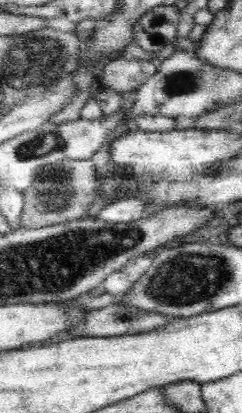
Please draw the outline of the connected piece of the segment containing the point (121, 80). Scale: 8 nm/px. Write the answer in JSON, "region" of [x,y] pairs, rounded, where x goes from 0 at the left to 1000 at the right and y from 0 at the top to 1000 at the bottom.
{"region":[[[529,138],[459,145],[446,157],[430,157],[430,169],[438,179],[413,213],[446,211],[492,228],[517,228],[562,220],[603,201],[645,177],[649,153]]]}

